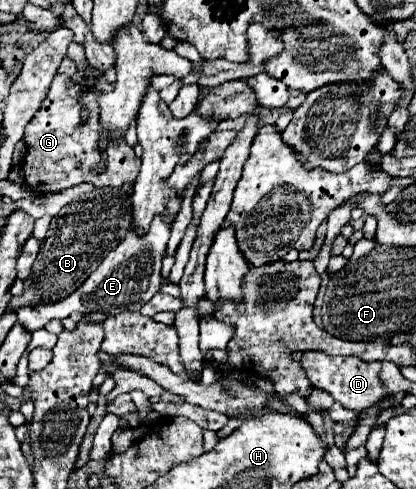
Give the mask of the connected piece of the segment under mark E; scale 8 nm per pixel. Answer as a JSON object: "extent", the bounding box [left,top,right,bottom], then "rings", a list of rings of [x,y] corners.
{"extent":[17,216,169,332],"rings":[[[155,216],[145,236],[137,236],[133,228],[127,230],[125,240],[105,256],[99,268],[71,296],[67,296],[67,300],[59,300],[59,304],[37,304],[27,308],[17,308],[19,322],[29,332],[33,332],[43,328],[53,318],[57,320],[67,318],[71,312],[83,312],[83,314],[91,312],[119,314],[127,310],[139,312],[141,306],[149,302],[161,288],[161,262],[167,240],[169,240],[169,222],[165,216]]]}

